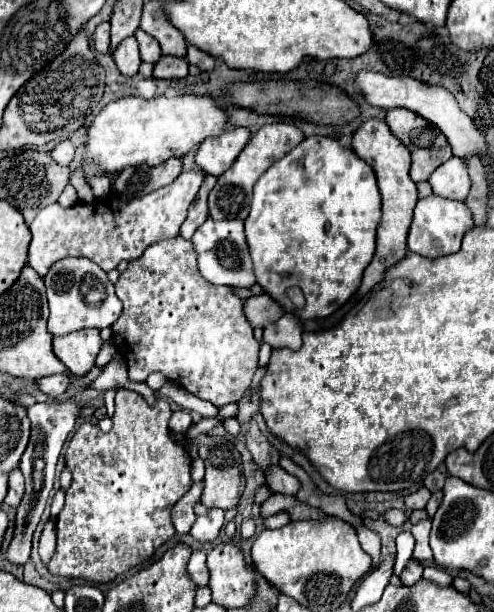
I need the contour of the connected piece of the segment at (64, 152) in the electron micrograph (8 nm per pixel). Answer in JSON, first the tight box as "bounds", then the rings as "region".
{"bounds":[50,140,76,166],"region":[[[64,140],[64,142],[60,142],[60,144],[50,152],[50,156],[56,158],[58,164],[68,166],[68,164],[74,160],[74,150],[76,150],[76,146],[74,146],[70,140]]]}

